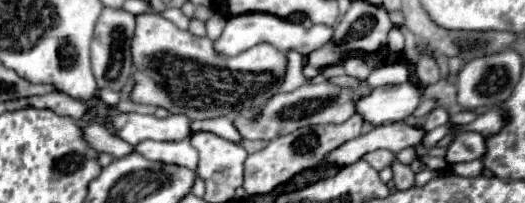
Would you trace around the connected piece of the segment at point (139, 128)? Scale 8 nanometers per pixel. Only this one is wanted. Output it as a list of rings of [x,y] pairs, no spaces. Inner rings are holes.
[[[95,104],[93,106],[97,120],[109,118],[117,130],[117,134],[129,142],[139,144],[143,140],[161,140],[161,142],[181,142],[191,136],[191,120],[185,114],[177,116],[143,116],[143,114],[117,114],[117,110],[107,110],[107,106]]]

